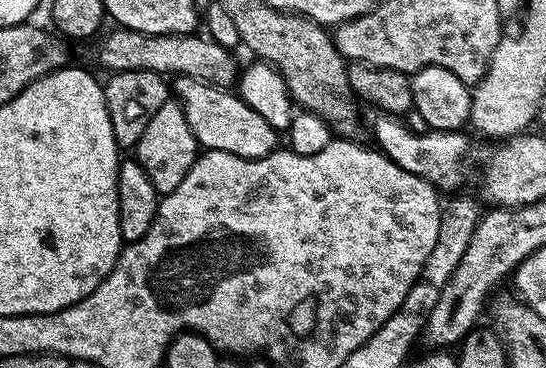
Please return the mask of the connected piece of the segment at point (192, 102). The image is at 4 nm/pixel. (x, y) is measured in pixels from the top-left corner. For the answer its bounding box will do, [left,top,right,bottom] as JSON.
[174,75,277,159]

